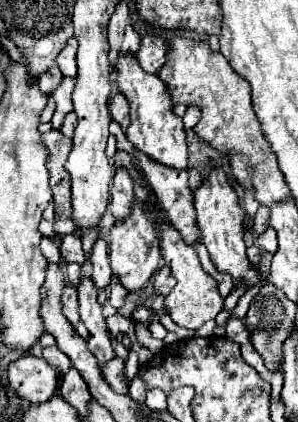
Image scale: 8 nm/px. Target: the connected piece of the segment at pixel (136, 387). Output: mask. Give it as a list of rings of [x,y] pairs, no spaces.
[[[135,375],[135,379],[131,381],[131,391],[129,391],[129,395],[131,395],[131,399],[133,401],[137,401],[137,403],[143,403],[145,401],[145,381],[139,377],[139,375]]]

